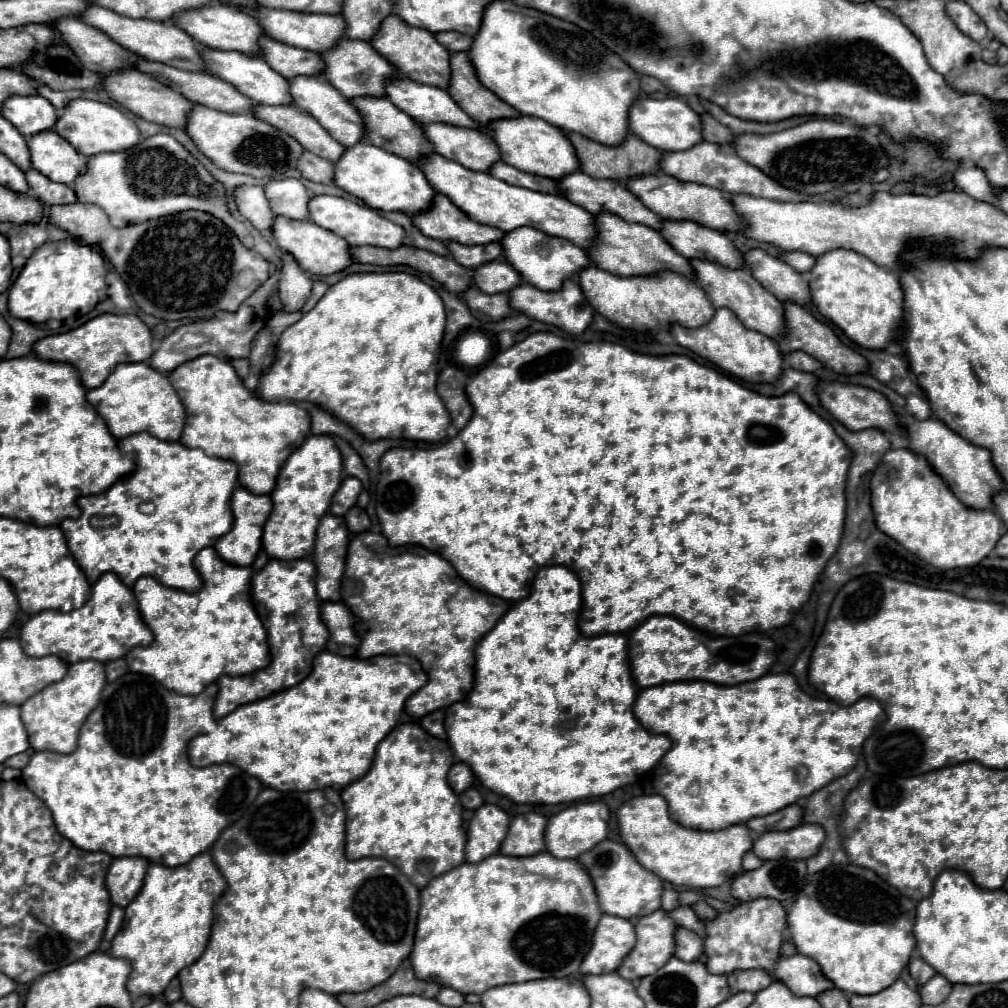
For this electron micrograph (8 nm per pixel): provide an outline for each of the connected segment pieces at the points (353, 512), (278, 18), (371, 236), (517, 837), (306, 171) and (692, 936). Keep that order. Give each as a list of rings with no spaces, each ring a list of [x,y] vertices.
[[[353,506],[353,508],[345,514],[345,522],[347,522],[347,528],[349,528],[353,534],[367,532],[367,530],[371,528],[371,520],[369,520],[367,512],[361,510],[359,506]]]
[[[257,8],[255,10],[255,20],[261,24],[263,32],[283,44],[311,50],[311,52],[323,52],[331,48],[337,40],[345,38],[345,22],[341,16],[331,16],[331,14],[303,14],[303,12],[293,12],[293,10],[273,10],[273,8]]]
[[[315,196],[309,202],[309,210],[311,210],[311,218],[309,218],[311,222],[341,236],[349,246],[371,244],[371,246],[383,246],[383,248],[399,248],[405,238],[401,226],[383,218],[377,210],[357,204],[353,200],[345,200],[339,196]]]
[[[537,812],[519,814],[511,820],[507,838],[503,840],[501,852],[507,856],[531,856],[545,850],[543,830],[547,828],[547,818]]]
[[[303,152],[303,158],[299,158],[299,172],[303,178],[311,182],[321,182],[321,184],[331,184],[333,182],[333,166],[329,160],[319,158],[311,152]]]
[[[679,928],[677,930],[677,950],[675,950],[675,956],[679,960],[683,960],[683,962],[699,960],[701,954],[703,954],[701,946],[703,946],[703,940],[695,932],[691,932],[687,928]]]

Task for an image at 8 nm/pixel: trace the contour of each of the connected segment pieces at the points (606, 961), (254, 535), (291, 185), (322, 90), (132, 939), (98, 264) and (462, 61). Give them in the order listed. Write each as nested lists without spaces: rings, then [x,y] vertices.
[[[603,914],[593,934],[589,954],[581,964],[581,974],[615,972],[635,946],[635,928],[629,920]]]
[[[239,486],[235,492],[233,492],[233,498],[231,498],[231,506],[233,506],[233,514],[235,514],[235,522],[233,522],[233,528],[221,536],[215,544],[215,550],[217,554],[229,562],[229,564],[237,564],[237,566],[249,566],[251,560],[255,560],[259,548],[261,548],[261,534],[263,534],[263,524],[267,520],[267,516],[271,514],[271,498],[267,494],[251,494],[247,488]]]
[[[285,178],[285,180],[271,180],[265,184],[265,194],[267,200],[271,202],[271,210],[279,216],[287,216],[293,220],[307,220],[309,210],[309,192],[307,188],[295,180],[295,178]]]
[[[295,76],[295,78],[289,78],[289,94],[291,94],[293,104],[297,108],[311,114],[343,146],[355,146],[363,138],[365,126],[361,122],[361,114],[351,106],[351,102],[347,98],[343,98],[323,78],[319,78],[319,76]]]
[[[203,852],[177,868],[149,864],[143,888],[125,908],[125,924],[111,946],[115,958],[125,958],[133,966],[127,982],[131,996],[163,994],[171,978],[203,954],[214,920],[214,905],[223,892],[223,874],[219,874],[209,852]]]
[[[73,238],[59,242],[45,242],[23,266],[21,274],[9,288],[9,312],[13,318],[21,318],[33,324],[47,320],[65,320],[77,312],[89,314],[97,302],[107,294],[105,262],[91,246],[79,244]]]
[[[467,52],[451,54],[451,80],[447,92],[477,124],[483,126],[497,118],[519,116],[519,112],[513,106],[497,98],[477,80],[475,68],[471,66]]]

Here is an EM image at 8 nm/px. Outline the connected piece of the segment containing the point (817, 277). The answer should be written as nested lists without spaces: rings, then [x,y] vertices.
[[[829,250],[817,256],[815,266],[805,274],[811,302],[821,316],[831,320],[855,344],[871,350],[885,348],[897,338],[903,326],[903,290],[893,270],[877,266],[853,250]]]

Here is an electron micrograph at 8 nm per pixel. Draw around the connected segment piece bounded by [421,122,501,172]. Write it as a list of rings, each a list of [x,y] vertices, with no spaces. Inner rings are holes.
[[[439,122],[421,124],[421,126],[423,130],[427,130],[427,138],[435,142],[437,154],[453,162],[459,162],[469,170],[487,172],[489,166],[501,160],[495,142],[479,130],[459,128],[451,124],[439,124]]]

